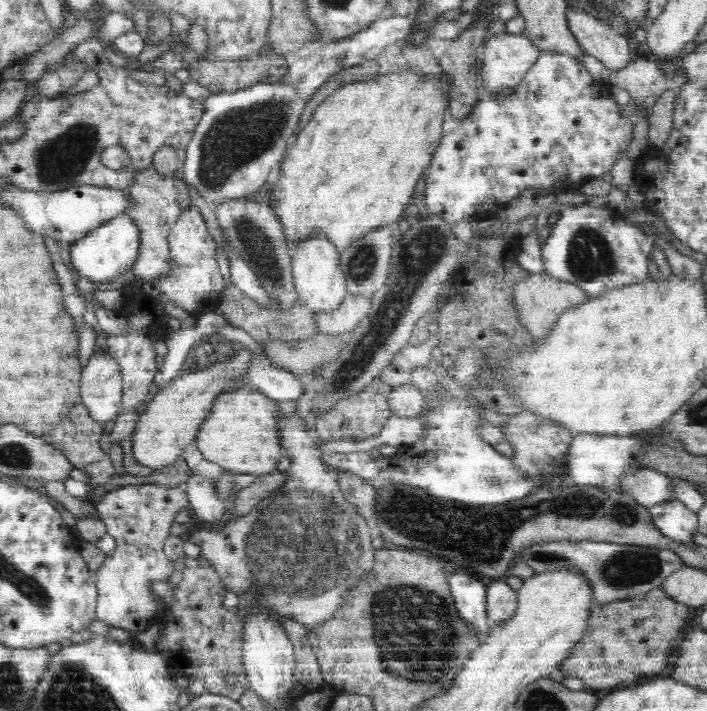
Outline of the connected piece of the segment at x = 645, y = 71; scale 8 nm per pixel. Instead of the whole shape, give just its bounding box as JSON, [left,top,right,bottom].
[608,57,684,112]

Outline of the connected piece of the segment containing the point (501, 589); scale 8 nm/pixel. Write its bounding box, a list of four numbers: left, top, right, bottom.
[486,579,518,625]

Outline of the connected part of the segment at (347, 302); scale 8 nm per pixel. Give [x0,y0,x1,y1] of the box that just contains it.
[313,292,371,334]

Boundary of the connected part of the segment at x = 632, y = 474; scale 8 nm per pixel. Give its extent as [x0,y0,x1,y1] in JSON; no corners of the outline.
[622,465,675,508]

